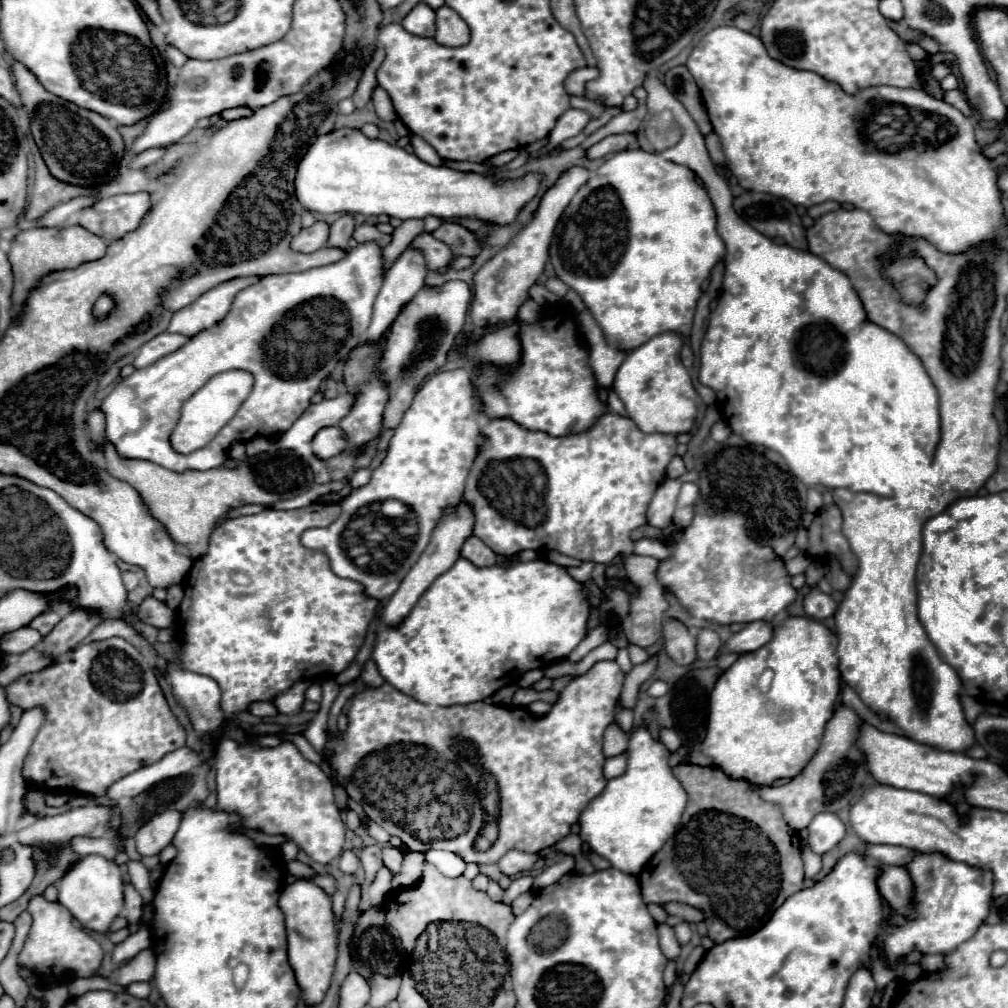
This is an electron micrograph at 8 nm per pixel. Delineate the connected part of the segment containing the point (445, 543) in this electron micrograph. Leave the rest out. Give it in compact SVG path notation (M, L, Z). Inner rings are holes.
M461 499L457 505L447 507L443 511L443 517L435 527L427 549L421 553L419 561L411 567L407 577L401 581L399 589L387 601L383 615L381 615L383 625L397 623L397 619L405 619L405 615L409 615L409 607L413 607L413 603L417 603L417 599L427 591L429 583L433 583L433 579L437 579L437 575L443 575L445 571L449 571L449 567L453 567L453 563L461 557L461 547L463 547L465 539L469 539L473 535L473 525L475 525L475 513L473 513L471 503L467 503L465 499Z

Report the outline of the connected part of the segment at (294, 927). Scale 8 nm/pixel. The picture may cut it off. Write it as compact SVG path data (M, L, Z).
M297 879L283 889L279 907L285 915L289 963L295 971L299 987L303 989L303 1003L321 1003L325 991L329 989L337 957L337 923L331 909L331 897L311 879Z

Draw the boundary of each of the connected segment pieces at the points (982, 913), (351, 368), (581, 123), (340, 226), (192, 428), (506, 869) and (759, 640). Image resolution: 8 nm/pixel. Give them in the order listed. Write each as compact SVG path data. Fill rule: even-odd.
M915 851L907 863L915 897L913 907L917 917L905 919L893 927L883 939L883 955L889 965L907 957L913 951L921 955L949 955L961 943L971 939L989 915L993 903L993 873L967 863L951 861L943 853L921 853Z
M359 345L351 357L347 359L345 365L345 389L353 395L357 395L353 409L349 411L349 415L345 419L341 419L339 427L345 433L347 439L347 451L353 451L355 455L361 455L363 449L381 435L383 425L381 425L381 417L383 417L383 409L387 405L387 391L385 385L377 379L377 349L381 347L365 347Z
M567 109L555 123L555 127L551 129L549 135L549 145L543 147L541 151L537 151L535 155L543 155L547 151L551 151L555 145L563 143L569 137L575 137L577 133L581 133L581 129L589 123L591 115L587 111L579 111L579 109Z
M345 213L341 215L333 225L331 225L331 235L329 235L329 243L327 247L349 247L349 239L355 231L357 223L355 223L355 217Z
M225 371L225 373L211 377L183 405L181 419L179 419L173 435L171 435L173 449L187 455L187 453L193 453L195 449L205 447L205 443L209 443L213 439L213 435L217 435L217 431L225 423L229 423L229 419L233 419L233 415L237 413L237 407L241 407L241 403L245 401L245 395L249 395L251 387L253 387L253 375L249 375L247 371Z
M507 851L501 859L499 859L499 869L501 873L505 875L517 875L519 871L527 871L533 867L533 863L537 861L539 857L537 855L529 855L529 853L523 853L523 851Z
M765 621L749 623L743 631L735 633L727 643L725 651L729 653L751 653L763 647L771 639L771 625Z

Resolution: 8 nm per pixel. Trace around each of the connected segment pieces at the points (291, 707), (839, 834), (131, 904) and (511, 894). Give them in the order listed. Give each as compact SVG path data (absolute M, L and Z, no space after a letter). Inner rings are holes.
M297 681L289 691L285 691L285 695L277 695L275 705L281 713L285 715L295 715L301 711L301 705L305 701L305 691L307 691L307 683L305 681Z
M819 813L807 827L807 843L813 853L827 853L831 851L845 835L845 825L835 813Z
M131 883L125 885L125 907L123 907L121 915L125 915L129 919L129 923L141 921L141 915L143 915L143 899Z
M523 875L523 877L517 877L511 881L511 885L505 889L505 903L513 903L521 893L527 893L531 891L531 885L533 885L533 877L531 875Z

